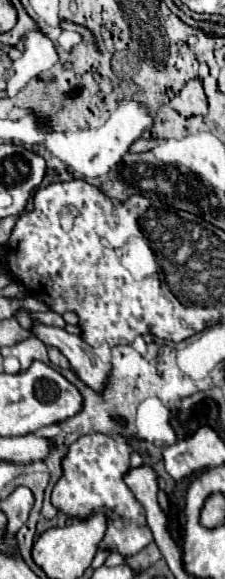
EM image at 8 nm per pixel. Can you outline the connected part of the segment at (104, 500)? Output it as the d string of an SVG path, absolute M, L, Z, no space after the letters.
M83 435L69 447L69 455L63 459L63 477L53 489L53 505L77 519L87 519L95 511L115 511L121 521L123 529L115 529L109 521L107 533L99 547L109 547L111 551L123 553L123 555L135 555L139 553L147 543L153 541L151 531L145 527L143 507L135 501L129 487L123 483L123 475L129 471L129 453L131 445L121 439L117 443L115 439L107 435Z

